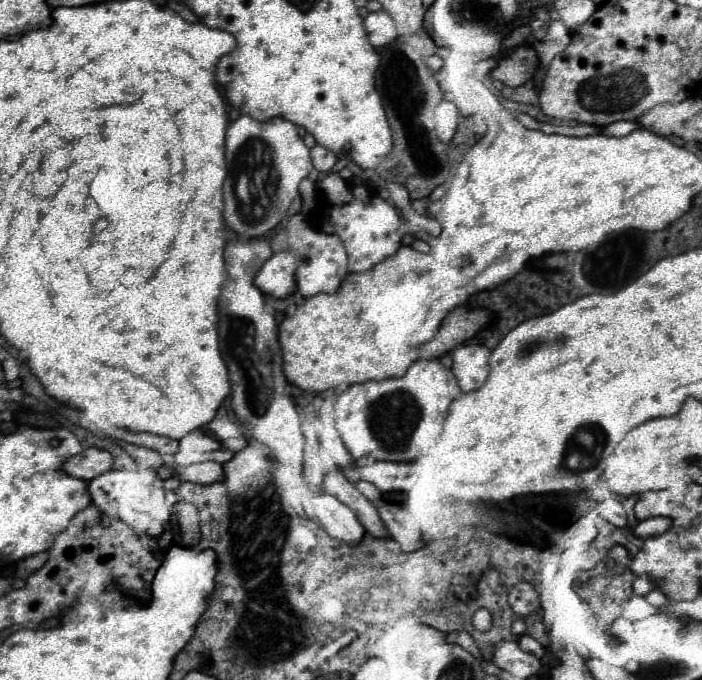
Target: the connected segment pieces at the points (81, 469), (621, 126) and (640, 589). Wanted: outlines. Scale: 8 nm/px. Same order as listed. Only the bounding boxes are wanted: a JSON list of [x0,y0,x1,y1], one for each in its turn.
[[64,447,112,481],[602,121,642,137],[632,575,656,595]]

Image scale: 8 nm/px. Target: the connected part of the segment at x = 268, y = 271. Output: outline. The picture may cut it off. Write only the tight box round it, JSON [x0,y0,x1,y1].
[254,251,298,297]

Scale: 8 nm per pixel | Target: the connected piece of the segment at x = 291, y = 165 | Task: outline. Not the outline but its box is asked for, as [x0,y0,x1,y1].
[224,115,314,239]

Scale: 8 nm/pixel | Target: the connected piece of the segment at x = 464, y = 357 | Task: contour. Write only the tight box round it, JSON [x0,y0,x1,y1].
[452,345,490,391]

